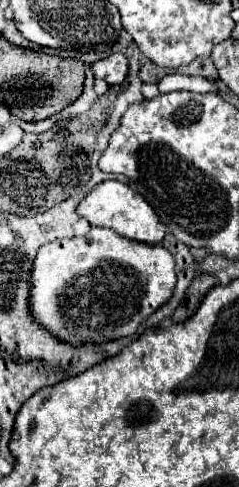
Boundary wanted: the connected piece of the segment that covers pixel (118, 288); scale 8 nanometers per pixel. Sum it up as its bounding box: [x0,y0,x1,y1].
[28,227,176,347]

